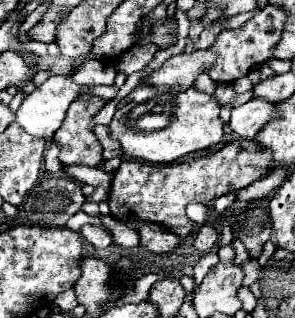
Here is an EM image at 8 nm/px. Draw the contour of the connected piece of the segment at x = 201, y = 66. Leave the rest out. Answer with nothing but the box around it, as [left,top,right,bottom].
[144,51,216,89]

